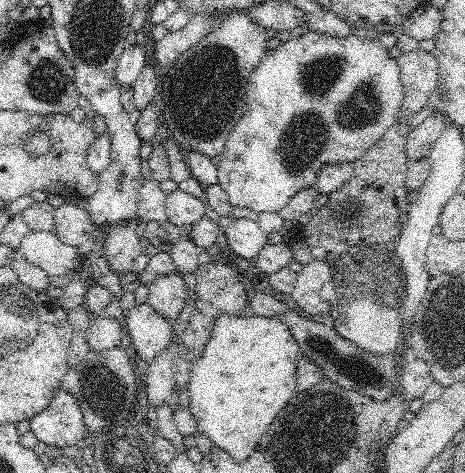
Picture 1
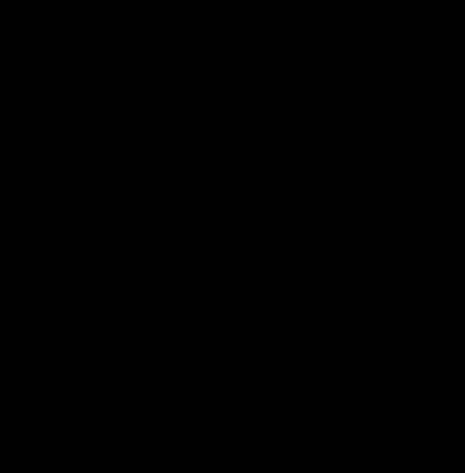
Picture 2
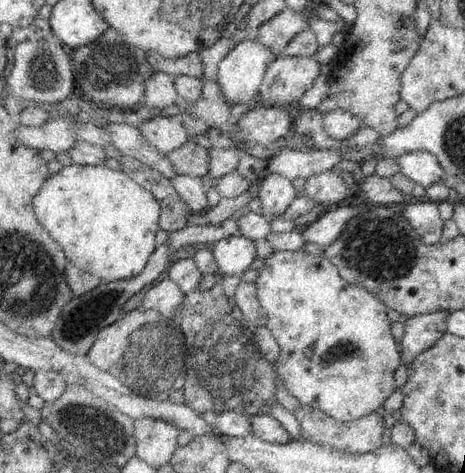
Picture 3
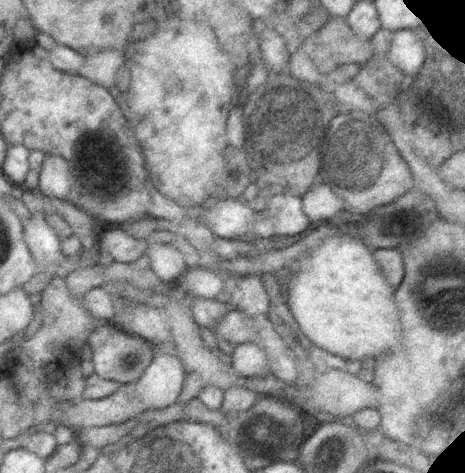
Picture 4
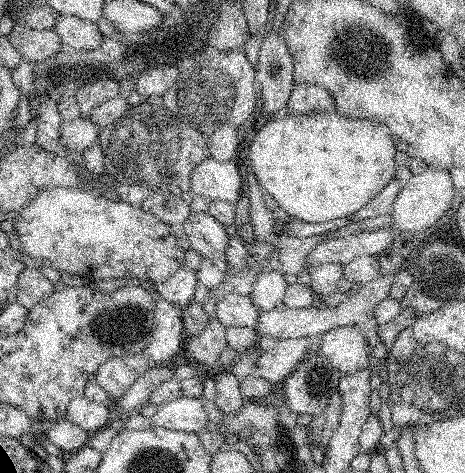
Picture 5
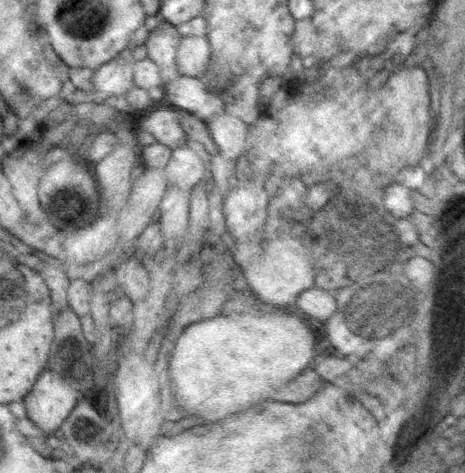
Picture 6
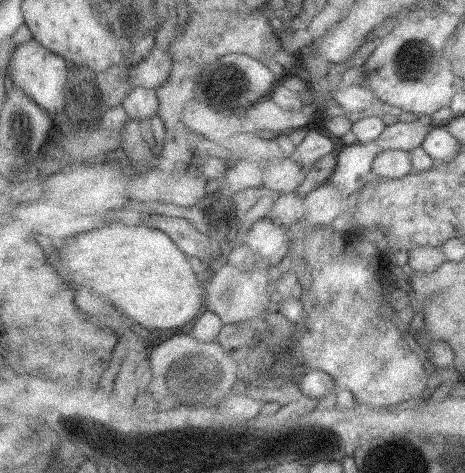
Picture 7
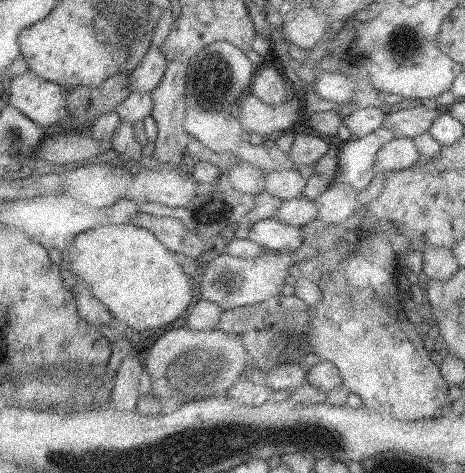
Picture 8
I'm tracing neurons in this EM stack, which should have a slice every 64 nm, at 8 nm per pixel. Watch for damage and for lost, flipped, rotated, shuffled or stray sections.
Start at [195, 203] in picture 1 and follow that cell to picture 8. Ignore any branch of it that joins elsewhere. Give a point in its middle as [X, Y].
[288, 185]

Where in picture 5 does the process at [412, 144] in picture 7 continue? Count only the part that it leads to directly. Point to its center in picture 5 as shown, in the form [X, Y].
[138, 392]

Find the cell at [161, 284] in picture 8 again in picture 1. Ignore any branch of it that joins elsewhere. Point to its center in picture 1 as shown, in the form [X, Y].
[248, 371]

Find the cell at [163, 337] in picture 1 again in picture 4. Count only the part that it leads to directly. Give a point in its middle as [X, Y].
[249, 360]

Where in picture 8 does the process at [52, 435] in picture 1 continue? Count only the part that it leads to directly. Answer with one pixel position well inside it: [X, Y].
[45, 103]

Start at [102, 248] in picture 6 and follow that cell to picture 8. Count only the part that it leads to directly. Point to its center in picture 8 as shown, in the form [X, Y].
[224, 132]

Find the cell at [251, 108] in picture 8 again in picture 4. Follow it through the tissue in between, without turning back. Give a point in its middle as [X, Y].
[141, 319]

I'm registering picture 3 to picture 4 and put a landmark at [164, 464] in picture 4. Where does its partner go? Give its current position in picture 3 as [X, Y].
[202, 3]

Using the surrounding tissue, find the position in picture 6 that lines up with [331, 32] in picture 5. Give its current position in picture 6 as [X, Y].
[341, 442]

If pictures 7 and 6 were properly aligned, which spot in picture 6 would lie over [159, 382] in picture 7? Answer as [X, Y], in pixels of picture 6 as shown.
[376, 344]

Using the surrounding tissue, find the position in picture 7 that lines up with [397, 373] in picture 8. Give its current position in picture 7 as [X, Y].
[384, 360]

